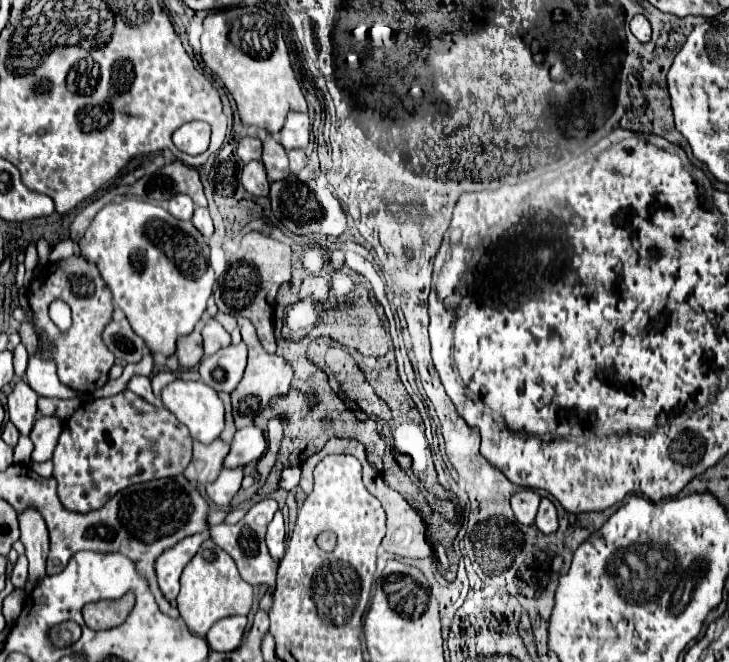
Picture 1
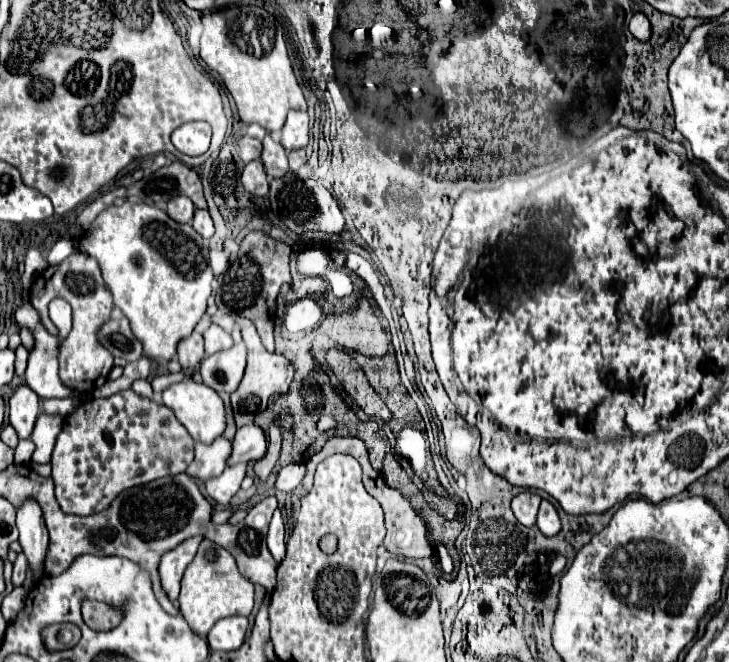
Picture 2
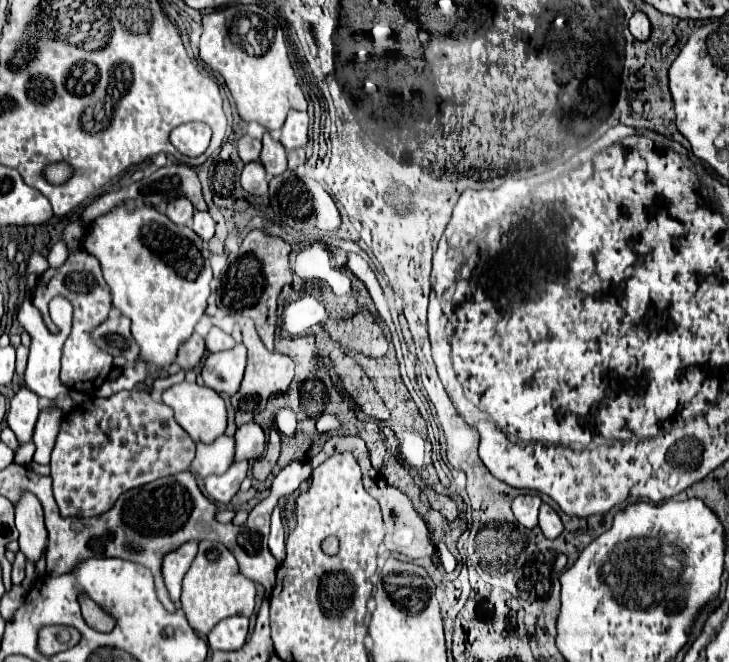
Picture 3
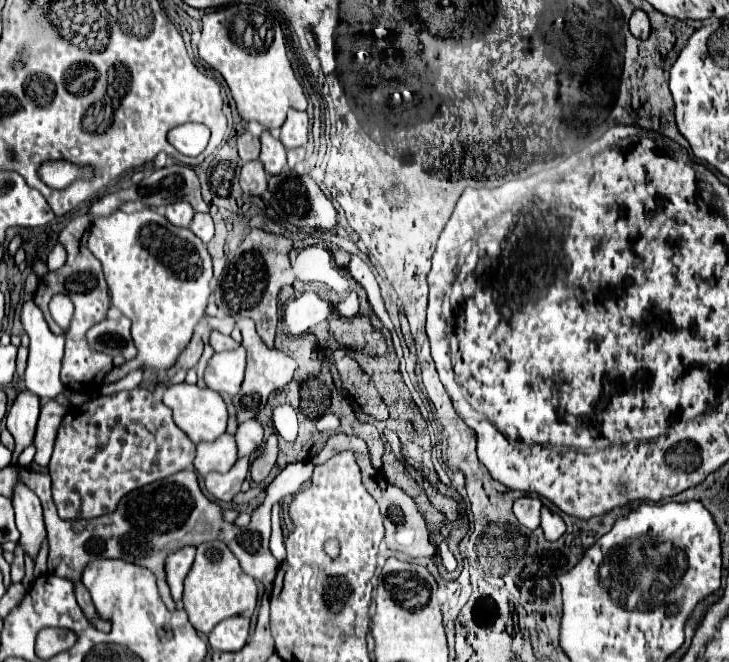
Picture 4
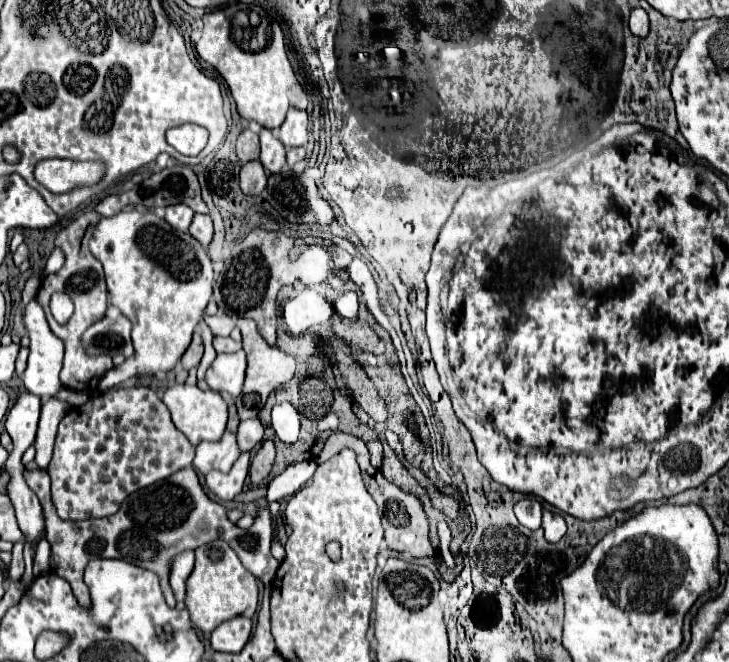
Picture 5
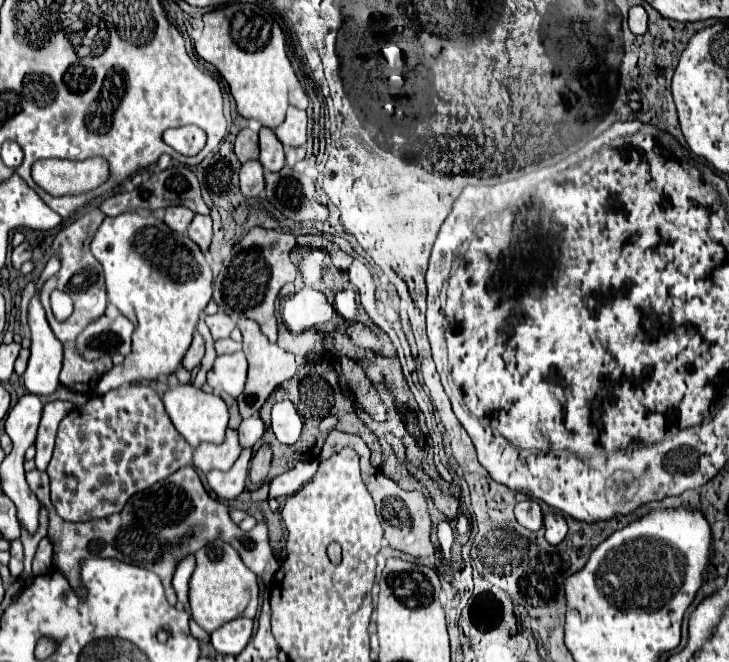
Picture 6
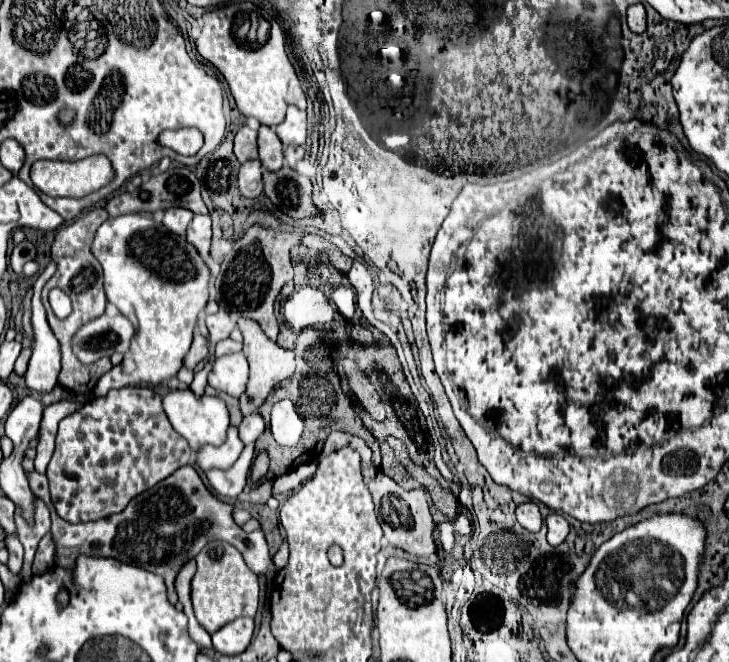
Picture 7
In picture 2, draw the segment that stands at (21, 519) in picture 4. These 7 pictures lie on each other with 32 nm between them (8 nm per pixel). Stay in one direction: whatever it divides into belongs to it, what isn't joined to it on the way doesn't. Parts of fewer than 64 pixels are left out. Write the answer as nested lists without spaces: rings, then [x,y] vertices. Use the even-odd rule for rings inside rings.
[[[34,498],[24,500],[24,504],[16,510],[16,526],[20,532],[18,542],[34,570],[34,580],[40,580],[44,574],[42,562],[48,548],[48,530],[44,526],[42,508]]]

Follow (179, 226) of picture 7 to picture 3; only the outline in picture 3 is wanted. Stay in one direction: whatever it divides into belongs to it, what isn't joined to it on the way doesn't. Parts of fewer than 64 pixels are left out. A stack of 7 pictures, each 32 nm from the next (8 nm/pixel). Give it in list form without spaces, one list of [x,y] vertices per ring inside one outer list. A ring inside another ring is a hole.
[[[180,198],[180,200],[174,200],[168,204],[166,208],[166,216],[178,224],[178,226],[184,226],[184,224],[190,224],[192,222],[192,214],[194,214],[194,208],[188,200]]]

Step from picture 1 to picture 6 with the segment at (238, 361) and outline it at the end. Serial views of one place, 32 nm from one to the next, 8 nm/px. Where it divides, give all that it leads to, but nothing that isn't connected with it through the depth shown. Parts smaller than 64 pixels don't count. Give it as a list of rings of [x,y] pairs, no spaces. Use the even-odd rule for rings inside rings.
[[[244,352],[224,354],[216,358],[212,370],[208,372],[208,384],[216,392],[228,392],[230,396],[238,398],[244,392],[246,372],[248,372],[248,364]]]

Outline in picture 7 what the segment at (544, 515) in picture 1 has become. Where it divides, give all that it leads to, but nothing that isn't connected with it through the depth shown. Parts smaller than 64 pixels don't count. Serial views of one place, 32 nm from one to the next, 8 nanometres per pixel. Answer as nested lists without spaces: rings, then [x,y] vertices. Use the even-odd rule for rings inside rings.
[[[550,514],[546,518],[546,526],[548,526],[548,542],[552,546],[560,546],[566,540],[568,532],[570,532],[566,518],[560,516],[560,514]]]

